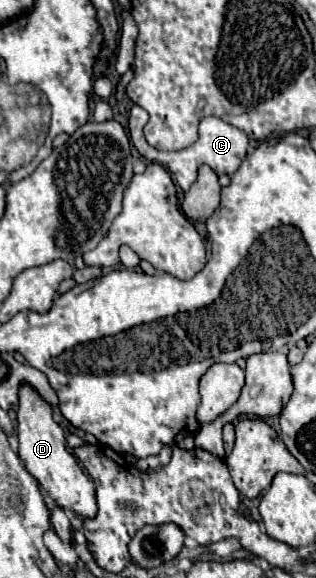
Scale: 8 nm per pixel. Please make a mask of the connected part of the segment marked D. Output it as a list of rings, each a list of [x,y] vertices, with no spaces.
[[[23,385],[19,391],[19,411],[17,411],[17,437],[19,437],[19,457],[25,469],[39,481],[53,503],[61,509],[71,509],[77,517],[93,519],[97,515],[93,481],[83,467],[79,467],[77,457],[71,447],[67,447],[63,429],[53,421],[51,407],[31,389]]]

